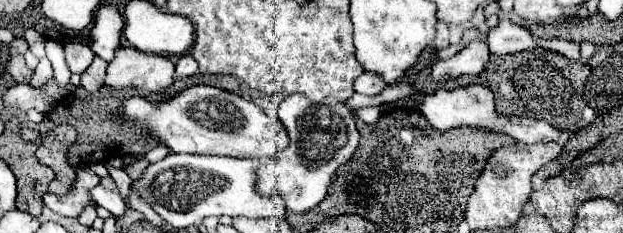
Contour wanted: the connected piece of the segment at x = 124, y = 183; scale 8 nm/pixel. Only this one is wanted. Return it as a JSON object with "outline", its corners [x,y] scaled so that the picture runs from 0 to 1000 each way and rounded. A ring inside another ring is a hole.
{"outline":[[[172,717],[172,725],[175,725],[175,751],[185,768],[194,845],[204,845],[204,837],[207,837],[207,803],[210,803],[210,760],[207,760],[207,742],[204,742],[201,725],[181,725],[181,717]]]}

